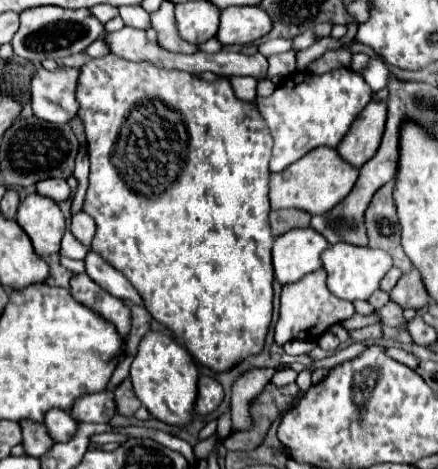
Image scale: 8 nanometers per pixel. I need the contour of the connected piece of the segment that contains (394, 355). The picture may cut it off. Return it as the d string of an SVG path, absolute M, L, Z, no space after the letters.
M386 346L386 348L384 348L384 352L386 352L392 360L396 360L396 362L400 362L400 364L408 366L408 368L416 368L416 366L418 366L418 362L420 362L414 354L410 354L410 352L406 352L406 350L398 348L398 346Z

